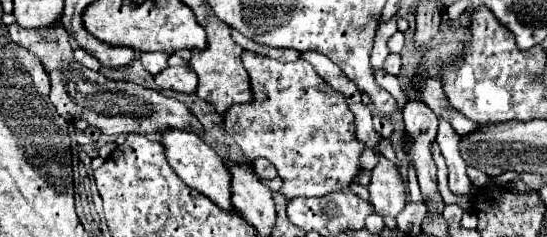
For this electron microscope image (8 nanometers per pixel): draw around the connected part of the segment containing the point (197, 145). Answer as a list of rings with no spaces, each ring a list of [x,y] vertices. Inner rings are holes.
[[[165,130],[161,134],[161,144],[165,148],[165,158],[169,166],[175,170],[175,174],[191,188],[197,188],[201,194],[205,194],[209,200],[213,200],[217,206],[229,210],[229,176],[225,176],[225,164],[215,154],[211,146],[207,146],[197,134],[185,132],[185,130]]]

